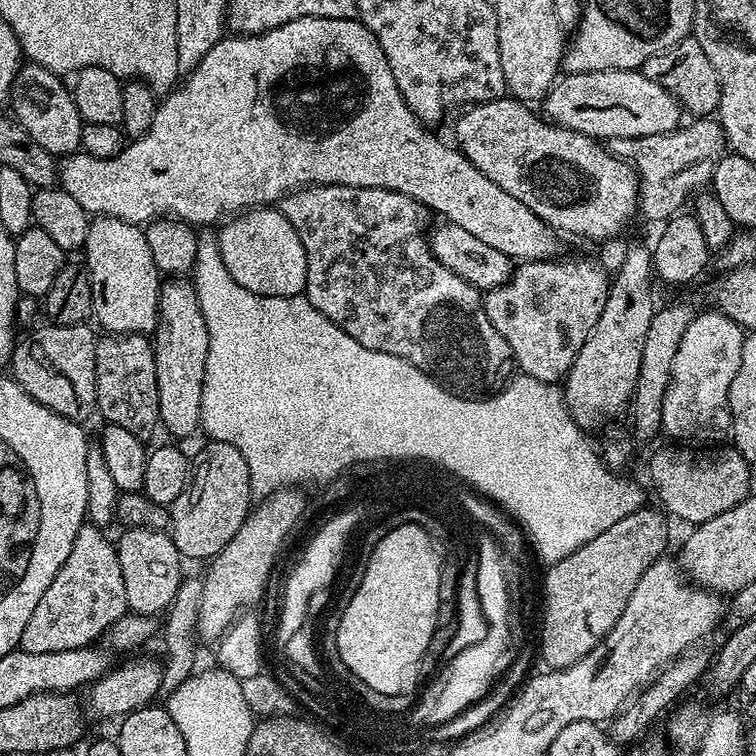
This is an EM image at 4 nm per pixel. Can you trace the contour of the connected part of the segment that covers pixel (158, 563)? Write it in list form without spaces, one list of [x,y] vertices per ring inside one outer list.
[[[124,528],[120,540],[115,541],[118,554],[118,566],[122,566],[122,582],[126,582],[126,602],[129,609],[137,616],[151,616],[153,618],[164,614],[175,598],[182,581],[180,551],[174,546],[171,535],[158,528]]]

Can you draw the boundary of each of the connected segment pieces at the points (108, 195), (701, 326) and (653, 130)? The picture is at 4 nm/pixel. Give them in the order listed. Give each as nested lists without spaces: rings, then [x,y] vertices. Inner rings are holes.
[[[303,16],[294,18],[269,32],[225,35],[194,66],[192,72],[187,73],[179,81],[178,86],[157,103],[154,122],[146,135],[135,137],[114,158],[105,160],[94,158],[82,150],[73,152],[71,156],[63,157],[58,164],[58,184],[59,187],[65,188],[70,194],[70,198],[75,198],[78,206],[82,206],[89,214],[113,216],[119,220],[125,220],[127,224],[141,226],[147,225],[157,218],[171,218],[173,221],[193,226],[216,226],[225,218],[231,218],[249,208],[275,205],[289,192],[295,192],[297,188],[307,188],[313,184],[345,184],[355,188],[385,188],[422,201],[433,213],[441,212],[444,215],[441,217],[447,223],[462,226],[462,230],[474,234],[474,238],[486,242],[486,246],[494,246],[494,250],[502,250],[502,254],[512,257],[513,261],[553,259],[559,253],[556,251],[560,248],[561,240],[556,229],[550,227],[542,218],[538,218],[538,214],[534,214],[534,210],[530,210],[530,206],[522,206],[522,202],[518,202],[518,198],[510,198],[510,194],[506,194],[506,190],[502,190],[502,186],[498,186],[498,182],[490,182],[490,178],[486,178],[486,174],[479,172],[472,162],[464,157],[464,153],[460,151],[459,147],[447,148],[432,132],[435,131],[429,130],[421,124],[417,120],[415,112],[410,110],[410,106],[406,106],[406,102],[398,90],[398,82],[394,82],[388,53],[380,45],[379,38],[365,24],[343,16]]]
[[[707,310],[701,316],[692,316],[682,342],[678,342],[678,354],[674,354],[674,370],[670,370],[670,382],[666,396],[662,398],[661,429],[669,432],[676,442],[720,442],[729,435],[732,415],[728,409],[728,391],[734,374],[738,374],[738,362],[742,362],[742,346],[746,335],[741,328],[722,313]]]
[[[602,70],[570,72],[561,75],[543,97],[543,115],[554,124],[561,124],[601,142],[673,132],[681,127],[682,109],[674,97],[658,82],[650,82],[640,70]]]

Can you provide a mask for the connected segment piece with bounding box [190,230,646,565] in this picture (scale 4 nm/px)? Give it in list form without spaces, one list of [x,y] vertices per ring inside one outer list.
[[[200,230],[196,232],[196,257],[194,258],[194,266],[190,273],[192,285],[196,287],[198,294],[198,302],[202,306],[202,318],[206,318],[206,330],[210,338],[210,346],[206,350],[206,374],[202,382],[202,406],[200,407],[200,428],[205,432],[205,437],[208,440],[217,440],[218,442],[230,442],[230,446],[234,446],[234,450],[238,450],[238,454],[242,454],[242,458],[246,458],[246,466],[250,470],[250,490],[253,497],[258,497],[260,494],[272,494],[273,488],[277,484],[293,485],[294,482],[321,480],[325,477],[330,477],[338,468],[343,468],[345,461],[351,461],[357,457],[373,457],[373,456],[396,456],[398,454],[410,455],[420,453],[420,456],[435,457],[435,464],[441,463],[444,468],[448,468],[456,476],[477,493],[483,494],[489,501],[495,502],[523,531],[526,533],[527,539],[530,541],[530,548],[537,552],[544,559],[545,565],[557,564],[562,558],[566,558],[570,554],[574,554],[574,550],[578,550],[578,546],[586,546],[586,542],[590,542],[590,538],[598,538],[598,534],[602,534],[602,530],[610,530],[610,526],[614,526],[614,522],[622,522],[622,518],[626,518],[630,514],[634,514],[638,509],[645,507],[644,492],[632,480],[622,480],[613,469],[609,468],[604,463],[601,453],[595,452],[592,449],[592,444],[587,440],[585,429],[579,428],[574,422],[574,418],[568,413],[568,406],[564,403],[564,393],[556,384],[547,384],[546,382],[538,382],[538,378],[530,378],[523,374],[516,374],[509,379],[508,383],[498,392],[485,395],[483,398],[469,398],[464,394],[457,394],[449,390],[445,385],[435,381],[427,372],[423,372],[418,366],[414,366],[410,362],[406,362],[402,358],[398,358],[394,354],[386,354],[378,350],[370,350],[366,346],[362,346],[358,342],[354,342],[354,338],[350,338],[350,334],[346,334],[346,330],[342,330],[334,322],[330,322],[330,318],[326,318],[326,314],[322,314],[308,300],[308,297],[301,294],[298,296],[263,296],[262,294],[254,294],[250,290],[246,290],[246,286],[238,286],[238,282],[234,282],[234,278],[230,278],[230,270],[226,270],[226,262],[222,262],[222,254],[220,253],[220,241],[217,233],[212,230]]]

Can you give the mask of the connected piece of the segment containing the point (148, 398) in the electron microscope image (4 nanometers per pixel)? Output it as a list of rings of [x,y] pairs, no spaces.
[[[125,332],[123,334],[104,334],[99,337],[96,341],[96,407],[98,409],[99,415],[104,415],[103,418],[109,424],[117,424],[118,426],[126,426],[126,430],[130,430],[130,434],[134,434],[135,436],[139,436],[141,438],[148,438],[148,435],[152,432],[152,427],[157,427],[160,424],[160,403],[158,402],[158,374],[156,373],[156,363],[154,362],[154,354],[152,353],[154,344],[151,339],[147,335],[138,333],[138,332]]]

